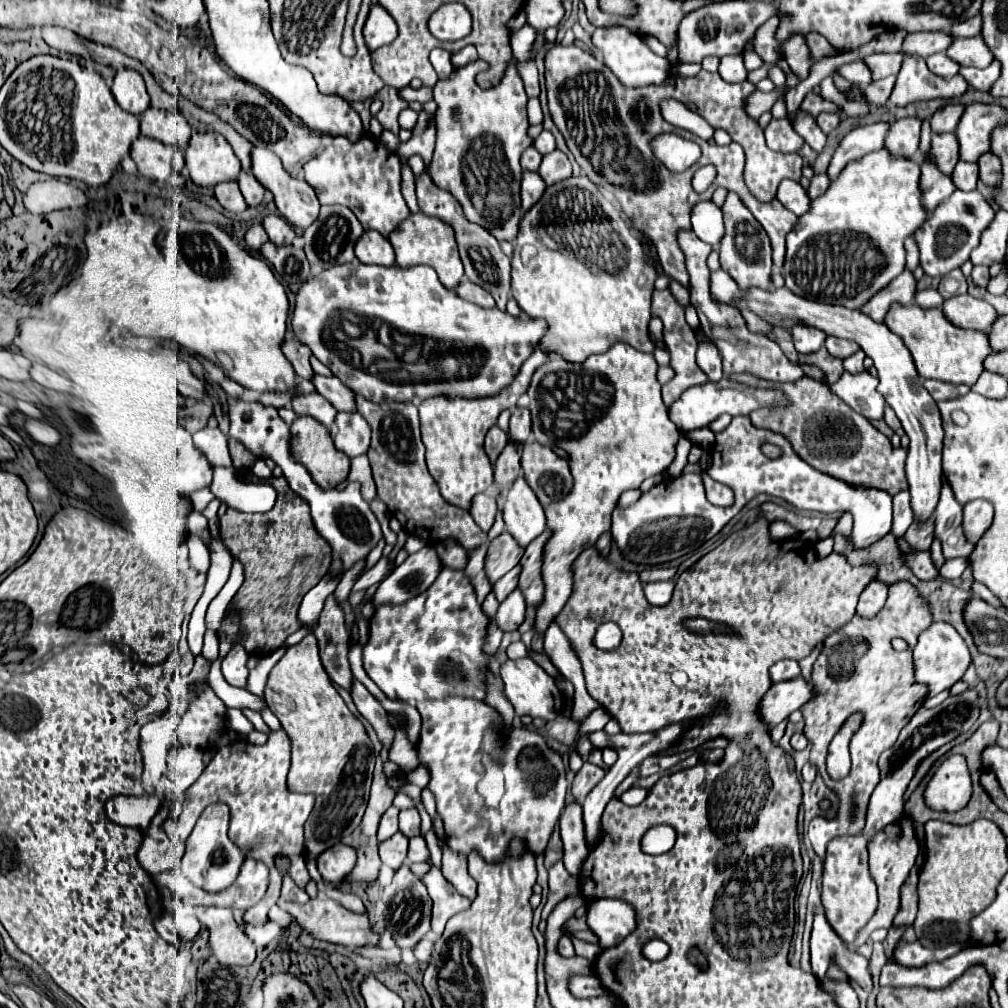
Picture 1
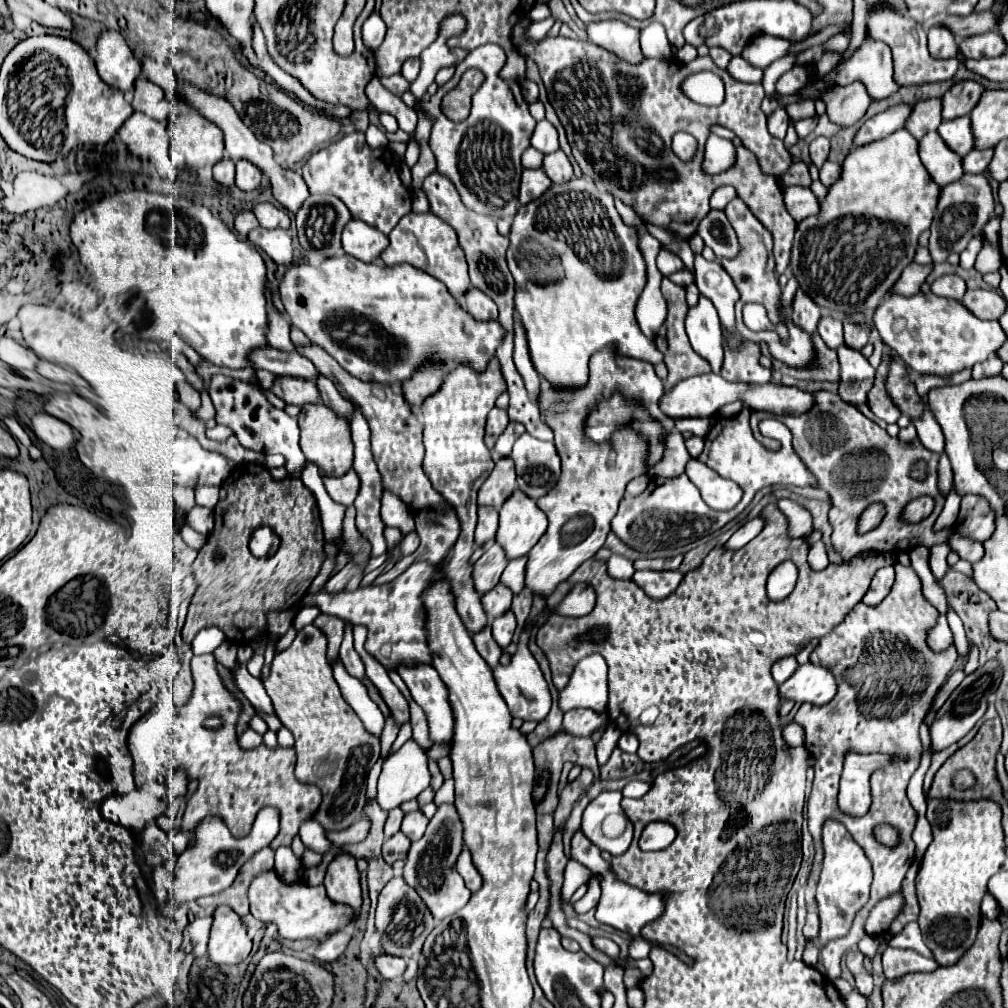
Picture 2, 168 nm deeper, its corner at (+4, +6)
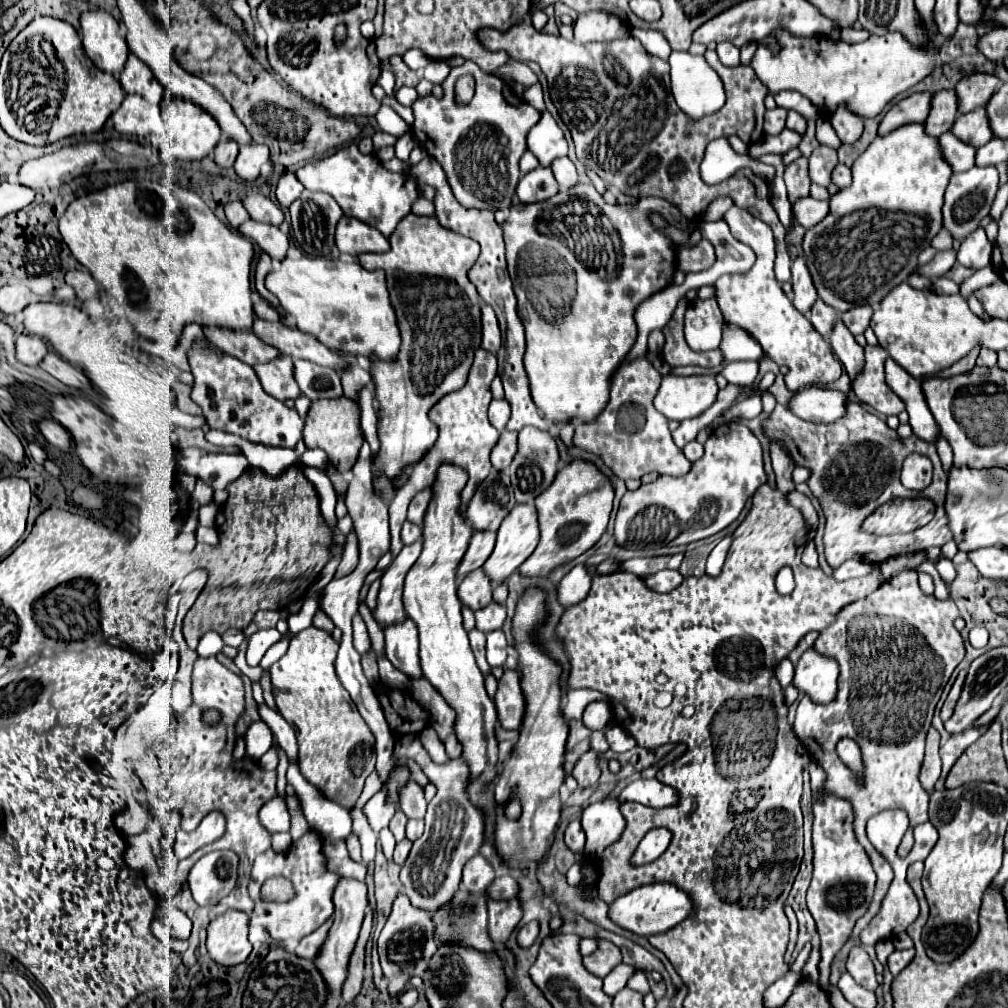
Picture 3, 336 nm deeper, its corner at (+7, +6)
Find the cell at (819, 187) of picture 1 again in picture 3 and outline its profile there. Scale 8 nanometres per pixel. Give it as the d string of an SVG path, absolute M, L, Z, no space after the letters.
M837 164L837 168L833 170L833 176L831 176L831 182L837 184L839 188L849 186L851 184L851 170L845 164Z

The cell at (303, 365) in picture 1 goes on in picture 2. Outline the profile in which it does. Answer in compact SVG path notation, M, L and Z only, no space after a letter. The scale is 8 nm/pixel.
M270 312L270 316L268 316L266 342L270 346L274 346L274 348L294 350L294 344L290 342L290 326L288 326L288 322L278 312Z

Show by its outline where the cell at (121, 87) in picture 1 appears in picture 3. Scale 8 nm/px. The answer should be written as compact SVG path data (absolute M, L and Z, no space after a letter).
M85 12L81 16L81 36L85 54L91 62L115 78L121 76L121 70L127 64L129 48L125 38L119 36L119 24L109 12Z

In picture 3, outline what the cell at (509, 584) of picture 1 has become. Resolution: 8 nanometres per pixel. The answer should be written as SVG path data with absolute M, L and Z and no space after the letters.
M495 600L491 604L487 604L485 608L479 608L475 612L475 620L477 620L477 628L481 632L493 632L493 630L499 630L505 622L505 616L507 616L507 608L505 604L497 604Z

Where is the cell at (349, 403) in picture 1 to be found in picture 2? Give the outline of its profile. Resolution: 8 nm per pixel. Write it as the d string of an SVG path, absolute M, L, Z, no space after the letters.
M272 346L256 348L248 354L248 362L254 370L268 370L276 376L300 376L304 380L316 380L318 370L308 362L308 358L300 356L298 352L284 352Z

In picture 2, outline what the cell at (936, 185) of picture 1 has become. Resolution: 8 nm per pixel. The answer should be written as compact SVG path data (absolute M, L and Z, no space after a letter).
M928 132L928 136L920 140L920 158L940 186L950 184L964 174L962 158L944 144L938 132Z

